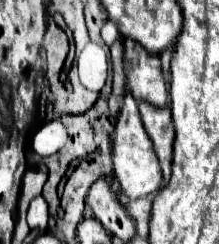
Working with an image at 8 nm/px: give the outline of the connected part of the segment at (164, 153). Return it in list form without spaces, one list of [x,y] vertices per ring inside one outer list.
[[[140,103],[140,115],[144,129],[154,145],[154,151],[158,155],[164,183],[170,179],[170,165],[172,165],[172,121],[170,121],[170,109],[166,107],[164,111],[156,111],[154,107],[148,107],[146,103]]]

